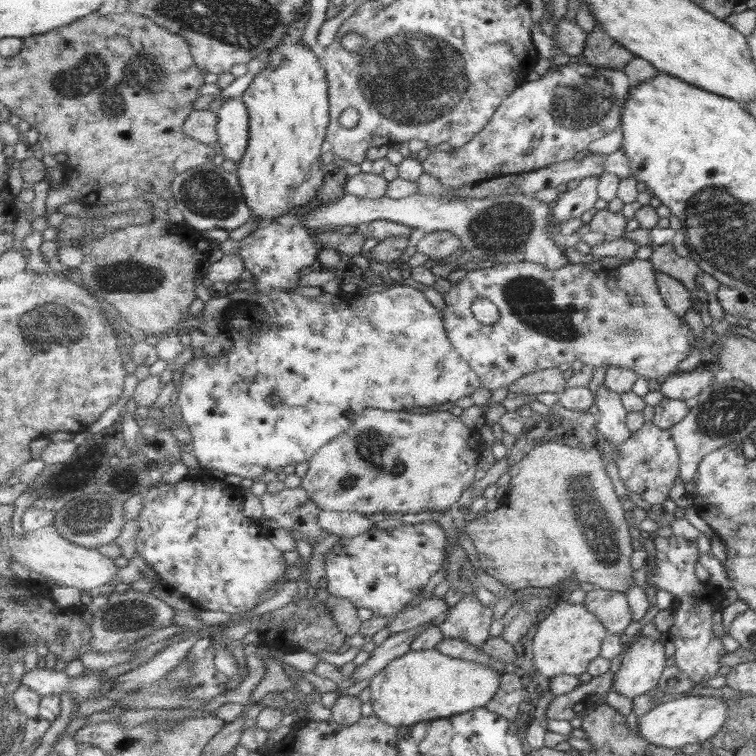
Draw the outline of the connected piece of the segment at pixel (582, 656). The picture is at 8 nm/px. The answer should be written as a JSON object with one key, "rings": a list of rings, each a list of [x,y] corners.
{"rings":[[[563,602],[537,623],[537,630],[529,645],[529,654],[536,669],[549,679],[561,674],[581,676],[588,673],[591,662],[602,654],[603,641],[608,635],[607,628],[595,614],[581,604]]]}

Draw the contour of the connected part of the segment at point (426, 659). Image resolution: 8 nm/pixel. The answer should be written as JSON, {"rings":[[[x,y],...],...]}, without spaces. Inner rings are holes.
{"rings":[[[437,649],[415,650],[391,662],[370,681],[373,713],[391,726],[405,727],[435,721],[490,705],[498,693],[501,674],[483,664],[451,658]]]}

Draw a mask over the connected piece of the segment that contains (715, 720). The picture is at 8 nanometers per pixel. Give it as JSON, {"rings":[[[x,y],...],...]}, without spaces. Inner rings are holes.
{"rings":[[[685,696],[663,704],[656,704],[652,710],[637,719],[641,738],[655,746],[681,749],[685,744],[701,743],[714,737],[728,716],[727,703],[716,696]]]}

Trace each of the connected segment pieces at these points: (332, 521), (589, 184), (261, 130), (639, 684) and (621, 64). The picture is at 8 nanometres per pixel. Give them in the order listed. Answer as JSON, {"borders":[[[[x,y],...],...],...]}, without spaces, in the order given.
{"borders":[[[[319,511],[319,526],[325,532],[342,537],[355,537],[376,528],[375,522],[355,511]]],[[[588,177],[583,179],[579,186],[566,190],[557,201],[552,210],[558,223],[569,222],[571,218],[582,219],[583,214],[595,206],[600,199],[598,194],[599,177]]],[[[285,40],[266,57],[267,67],[257,73],[248,88],[241,95],[250,110],[250,141],[247,152],[239,162],[237,176],[240,179],[243,195],[254,215],[260,217],[261,225],[275,222],[275,217],[287,215],[301,206],[313,202],[317,191],[324,183],[321,171],[321,154],[326,149],[327,131],[330,125],[330,82],[327,71],[319,56],[296,41],[287,44]]],[[[638,634],[624,654],[614,680],[614,690],[624,698],[641,697],[657,685],[663,666],[665,658],[659,640],[653,641]]],[[[596,22],[594,29],[588,33],[583,55],[586,58],[585,63],[589,64],[589,66],[621,71],[635,58],[635,53],[613,40],[605,32],[605,28],[601,28],[599,22]]]]}

